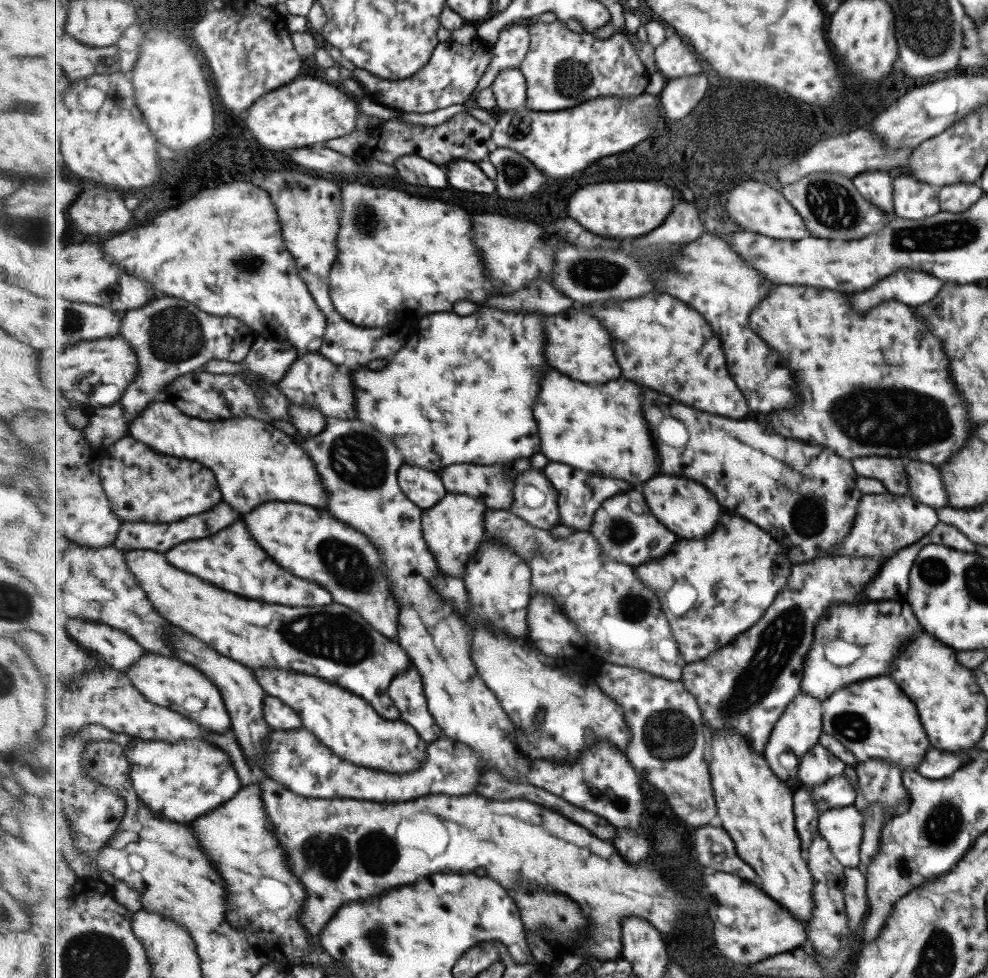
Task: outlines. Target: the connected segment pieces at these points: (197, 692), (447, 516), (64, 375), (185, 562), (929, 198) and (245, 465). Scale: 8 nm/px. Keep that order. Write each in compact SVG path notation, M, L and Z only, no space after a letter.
M145 654L126 671L133 685L137 687L151 702L165 706L184 714L187 718L199 722L200 726L215 733L229 733L232 729L232 715L219 692L219 688L195 666L183 660Z
M449 491L437 505L424 509L424 535L440 564L440 572L465 576L465 568L485 539L485 512L488 505L467 494Z
M123 336L83 340L65 349L41 349L37 353L41 385L45 389L63 389L69 399L92 409L120 402L140 370L137 351Z
M239 518L231 528L221 530L219 534L205 540L191 540L176 546L167 552L167 558L173 566L181 570L197 574L223 590L257 598L269 604L285 604L285 606L327 606L334 603L333 594L323 586L297 578L289 574L285 568L275 564L273 558L259 546L259 542L251 536L243 518Z
M907 176L893 178L893 210L899 218L925 218L933 216L940 211L935 190L931 190L923 182L915 182Z
M160 399L151 402L135 418L129 434L156 453L201 462L215 470L223 498L239 512L251 512L269 500L305 502L321 508L329 504L329 492L303 444L259 418L237 416L229 421L203 421Z

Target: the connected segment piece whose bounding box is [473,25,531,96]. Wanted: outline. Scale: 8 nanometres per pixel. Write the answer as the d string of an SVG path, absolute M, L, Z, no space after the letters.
M514 25L507 27L500 32L497 42L493 45L494 57L489 65L489 69L481 80L480 85L475 90L478 96L485 88L491 88L495 83L499 72L509 70L509 68L520 68L523 60L527 58L527 52L531 50L531 31L529 26Z

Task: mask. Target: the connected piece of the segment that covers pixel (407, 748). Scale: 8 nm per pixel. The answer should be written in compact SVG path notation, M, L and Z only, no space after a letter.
M261 668L257 676L261 674L261 682L265 682L265 691L271 696L277 696L284 703L292 706L301 715L303 726L317 735L337 756L349 760L357 766L373 768L379 772L389 774L409 774L415 770L421 770L428 758L428 745L426 740L421 738L416 728L401 720L386 719L377 710L373 709L371 703L366 702L362 695L356 695L353 691L341 688L340 684L329 684L319 676L309 674L295 674L295 671L283 670L283 668Z

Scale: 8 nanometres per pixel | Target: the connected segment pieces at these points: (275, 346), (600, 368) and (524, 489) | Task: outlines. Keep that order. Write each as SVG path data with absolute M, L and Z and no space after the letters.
M258 337L253 343L249 355L238 364L229 364L228 360L211 360L203 370L213 374L233 374L244 371L263 374L271 382L278 383L289 372L289 367L300 356L299 350L285 338Z
M573 308L549 316L549 358L553 358L553 366L561 370L563 374L569 374L571 378L577 378L581 382L609 382L619 379L621 366L615 356L613 338L609 330L601 324L599 318L591 314L577 312Z
M520 468L521 476L514 483L514 501L509 509L529 525L550 530L560 524L561 510L559 492L552 486L551 480L543 470Z

